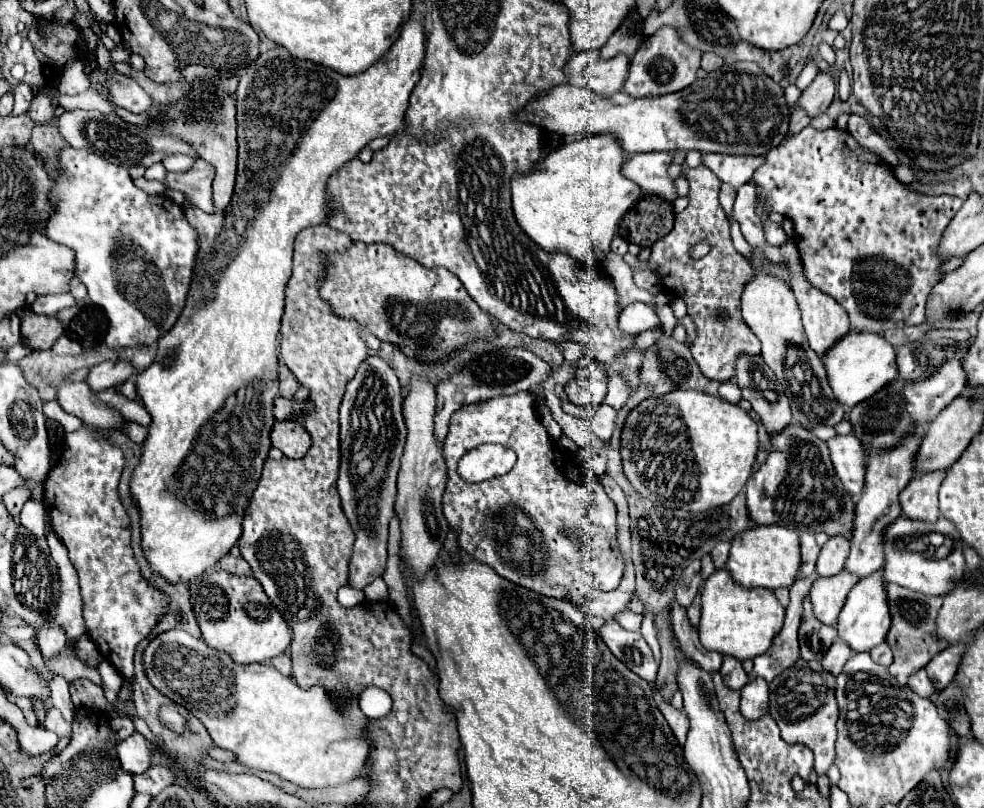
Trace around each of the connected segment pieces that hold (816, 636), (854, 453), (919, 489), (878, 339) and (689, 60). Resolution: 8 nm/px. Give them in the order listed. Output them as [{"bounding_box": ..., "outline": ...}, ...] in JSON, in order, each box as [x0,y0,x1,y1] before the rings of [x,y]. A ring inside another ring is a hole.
[{"bounding_box":[799,601,837,661],"outline":[[[805,601],[805,611],[803,611],[803,621],[799,627],[799,645],[801,645],[801,657],[811,661],[811,659],[823,659],[825,651],[833,645],[837,637],[837,629],[823,625],[813,609],[811,603]]]},{"bounding_box":[827,433,867,497],"outline":[[[853,433],[837,435],[829,439],[827,445],[831,449],[831,459],[837,477],[853,497],[859,497],[865,485],[865,469],[867,469],[867,455],[861,439],[855,437]]]},{"bounding_box":[901,469,947,521],"outline":[[[945,469],[927,471],[925,475],[915,477],[901,491],[901,507],[903,507],[905,517],[937,521],[937,517],[939,517],[937,491],[945,479],[945,473],[947,473]]]},{"bounding_box":[823,331,897,407],"outline":[[[851,331],[845,335],[823,359],[829,385],[845,407],[855,407],[857,403],[873,397],[883,387],[891,385],[897,377],[897,363],[895,363],[895,349],[877,333],[869,331]]]},{"bounding_box":[625,27,703,99],"outline":[[[661,27],[655,35],[645,39],[645,43],[633,55],[629,77],[625,81],[625,91],[637,99],[677,93],[697,79],[701,55],[703,51],[699,51],[697,47],[689,47],[673,27]]]}]

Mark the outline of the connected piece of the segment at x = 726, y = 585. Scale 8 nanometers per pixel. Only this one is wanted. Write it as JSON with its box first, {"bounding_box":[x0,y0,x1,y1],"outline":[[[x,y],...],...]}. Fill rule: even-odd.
{"bounding_box":[699,571,785,659],"outline":[[[715,571],[703,585],[701,591],[701,623],[699,639],[707,651],[719,651],[737,659],[753,659],[763,655],[771,645],[775,635],[783,627],[785,609],[777,601],[775,593],[769,589],[747,589],[733,583],[729,571]]]}

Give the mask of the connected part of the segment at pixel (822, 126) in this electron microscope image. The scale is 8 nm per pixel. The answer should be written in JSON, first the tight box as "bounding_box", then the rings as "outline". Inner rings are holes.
{"bounding_box":[811,113,835,131],"outline":[[[821,113],[821,115],[817,115],[817,117],[811,119],[811,125],[813,125],[815,129],[819,129],[819,131],[825,131],[825,129],[831,129],[831,127],[835,125],[835,119],[829,117],[827,113]]]}

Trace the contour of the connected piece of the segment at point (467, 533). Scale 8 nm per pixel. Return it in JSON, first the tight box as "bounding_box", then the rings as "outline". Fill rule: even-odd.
{"bounding_box":[443,391,625,603],"outline":[[[521,391],[521,393],[509,395],[509,397],[497,397],[497,399],[491,399],[491,401],[483,403],[483,405],[465,405],[465,407],[461,407],[461,411],[455,411],[451,415],[449,435],[447,435],[445,445],[443,445],[443,457],[445,457],[445,465],[447,465],[447,485],[445,485],[445,491],[443,491],[443,513],[445,513],[445,519],[449,521],[449,525],[453,529],[459,529],[459,545],[461,545],[461,549],[467,555],[471,555],[475,561],[493,567],[501,577],[505,577],[505,579],[509,579],[509,581],[513,581],[513,583],[517,583],[521,587],[533,589],[533,591],[537,591],[541,595],[549,595],[549,597],[555,597],[555,599],[565,599],[569,603],[577,603],[577,601],[585,599],[589,595],[589,591],[593,591],[593,589],[599,589],[599,591],[613,591],[613,589],[617,589],[621,579],[623,579],[623,569],[625,569],[625,559],[623,559],[621,551],[617,549],[617,533],[619,533],[617,509],[615,509],[613,501],[607,497],[607,493],[603,491],[603,487],[599,485],[597,475],[593,475],[589,469],[583,469],[583,467],[575,465],[573,459],[569,457],[569,453],[559,451],[553,445],[553,441],[549,439],[545,427],[541,425],[539,417],[537,417],[533,395],[529,391]],[[481,443],[501,443],[501,445],[507,445],[509,449],[513,449],[517,453],[517,465],[509,473],[505,473],[501,477],[493,477],[493,479],[481,481],[481,483],[467,483],[457,473],[457,461],[469,449],[473,449],[473,447],[477,447]]]}

